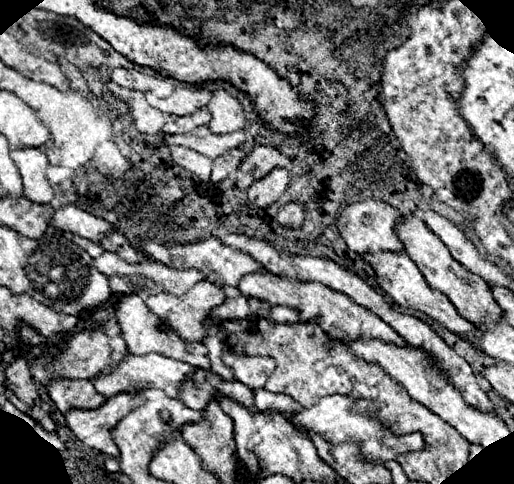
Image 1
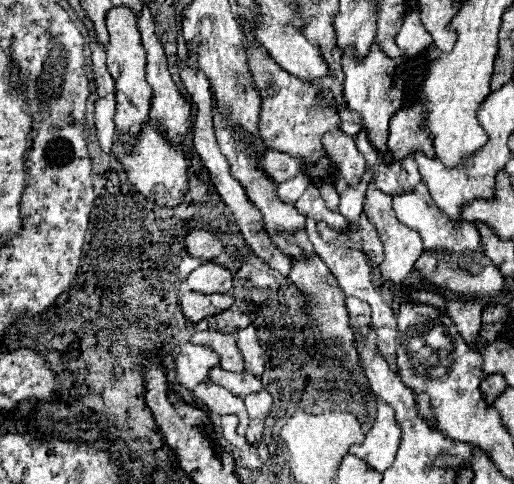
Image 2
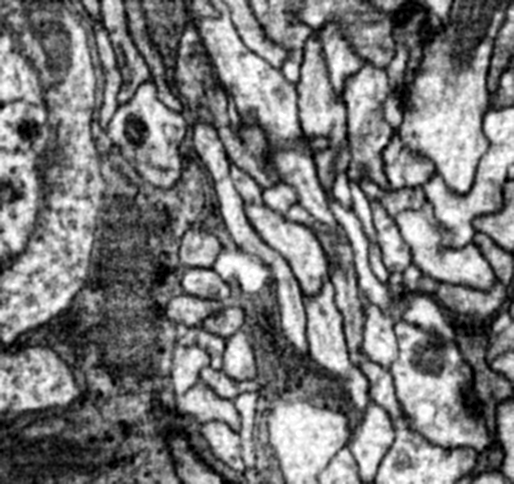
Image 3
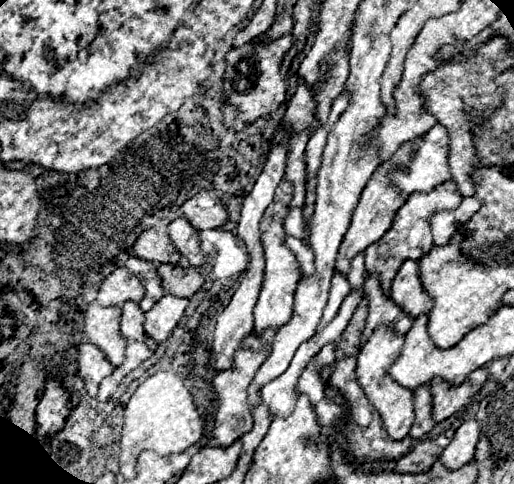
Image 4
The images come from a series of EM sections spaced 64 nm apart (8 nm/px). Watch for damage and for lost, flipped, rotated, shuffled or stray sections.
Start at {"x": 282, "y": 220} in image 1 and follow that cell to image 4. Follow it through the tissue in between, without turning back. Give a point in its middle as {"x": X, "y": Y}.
{"x": 203, "y": 211}

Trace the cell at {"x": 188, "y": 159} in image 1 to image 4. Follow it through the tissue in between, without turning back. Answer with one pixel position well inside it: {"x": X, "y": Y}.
{"x": 169, "y": 311}

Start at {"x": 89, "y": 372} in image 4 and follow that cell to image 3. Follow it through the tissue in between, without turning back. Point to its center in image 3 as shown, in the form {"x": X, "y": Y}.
{"x": 225, "y": 444}

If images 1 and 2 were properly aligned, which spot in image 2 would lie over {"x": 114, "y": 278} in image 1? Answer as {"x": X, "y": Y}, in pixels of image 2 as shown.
{"x": 390, "y": 305}

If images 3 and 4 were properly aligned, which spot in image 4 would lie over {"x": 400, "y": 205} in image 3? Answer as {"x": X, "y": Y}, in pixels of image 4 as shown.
{"x": 389, "y": 309}

